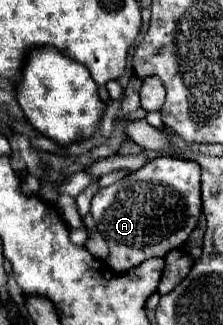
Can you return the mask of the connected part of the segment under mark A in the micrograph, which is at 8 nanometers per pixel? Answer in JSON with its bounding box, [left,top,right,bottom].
[90,156,202,274]

